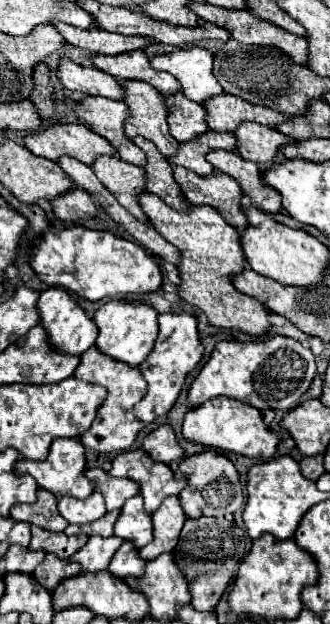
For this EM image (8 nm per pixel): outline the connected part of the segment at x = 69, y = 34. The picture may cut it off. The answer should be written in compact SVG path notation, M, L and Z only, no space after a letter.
M54 24L62 36L66 38L68 44L96 52L96 54L124 54L124 52L132 52L132 50L146 50L148 46L152 46L152 40L146 36L122 36L122 34L114 34L102 28L90 28L90 30L82 30L70 24Z

